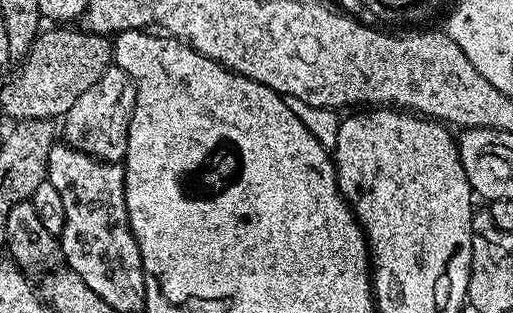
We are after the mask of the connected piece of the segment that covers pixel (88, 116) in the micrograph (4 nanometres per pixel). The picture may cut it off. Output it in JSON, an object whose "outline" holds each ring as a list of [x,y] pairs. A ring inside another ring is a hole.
{"outline":[[[111,64],[63,116],[64,141],[92,158],[99,158],[103,162],[121,162],[127,152],[127,132],[134,108],[135,84],[125,70]]]}

